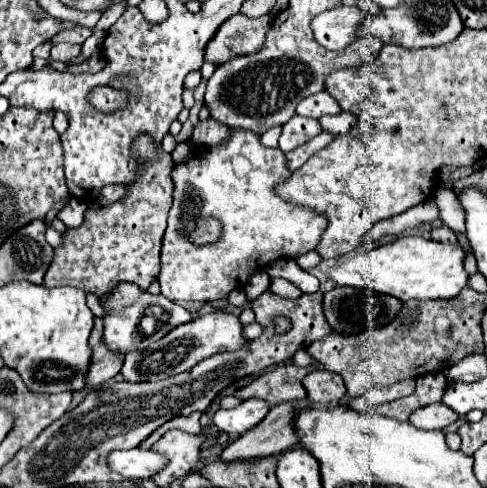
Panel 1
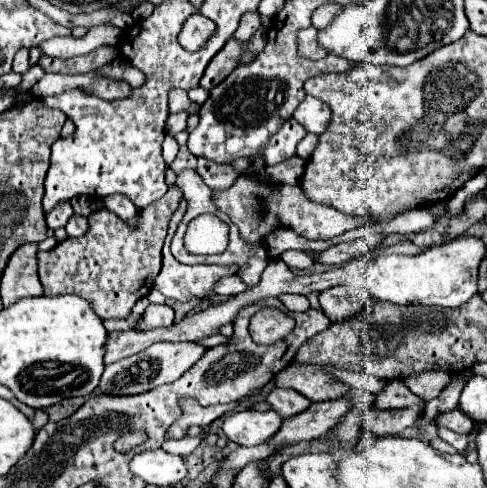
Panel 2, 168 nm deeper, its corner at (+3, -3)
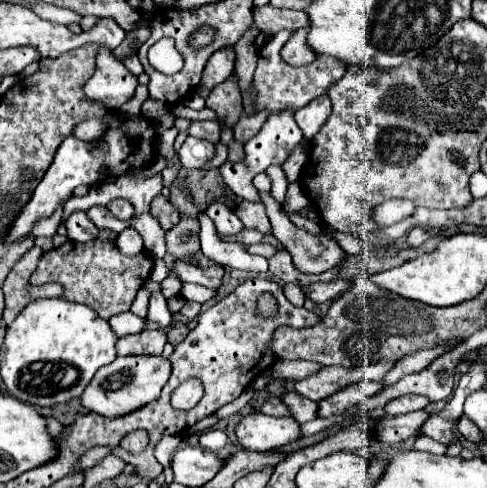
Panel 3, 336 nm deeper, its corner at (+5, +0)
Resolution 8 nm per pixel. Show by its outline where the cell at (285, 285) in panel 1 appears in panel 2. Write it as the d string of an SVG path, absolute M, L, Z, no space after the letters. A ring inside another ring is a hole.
M285 294L285 296L279 296L279 300L291 310L291 312L305 312L309 310L309 300L301 294Z

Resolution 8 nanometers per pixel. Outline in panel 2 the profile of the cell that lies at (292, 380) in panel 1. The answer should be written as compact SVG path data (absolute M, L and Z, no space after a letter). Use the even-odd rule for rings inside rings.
M285 388L271 390L267 396L267 404L283 418L297 416L311 406L311 402L305 396L301 396L299 392L293 392L293 390L285 390Z

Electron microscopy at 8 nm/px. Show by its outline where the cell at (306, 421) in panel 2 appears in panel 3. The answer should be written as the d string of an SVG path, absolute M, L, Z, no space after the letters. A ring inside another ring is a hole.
M359 381L359 383L353 383L345 389L341 389L339 393L319 401L319 413L317 417L323 417L323 419L329 419L333 415L341 415L343 411L363 403L365 399L373 397L379 389L383 387L381 381Z

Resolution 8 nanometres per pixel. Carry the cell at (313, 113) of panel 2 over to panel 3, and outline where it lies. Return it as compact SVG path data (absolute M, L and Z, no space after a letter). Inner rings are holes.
M317 97L315 101L311 101L309 105L305 105L303 109L299 109L295 113L295 123L303 131L305 139L311 141L315 137L315 133L325 125L329 115L331 115L329 97Z

